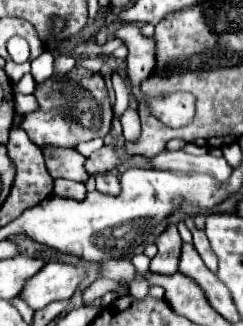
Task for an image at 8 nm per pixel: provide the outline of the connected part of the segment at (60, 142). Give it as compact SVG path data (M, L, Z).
M71 69L65 75L51 75L47 81L35 87L33 95L39 109L23 115L21 129L27 131L29 139L33 139L37 147L51 145L73 149L83 141L105 137L111 131L113 105L101 73L93 73L89 69Z

